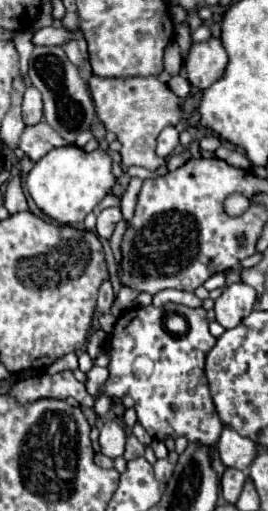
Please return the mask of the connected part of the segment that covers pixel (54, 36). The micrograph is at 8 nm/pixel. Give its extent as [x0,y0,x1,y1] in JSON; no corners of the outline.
[31,26,87,54]

